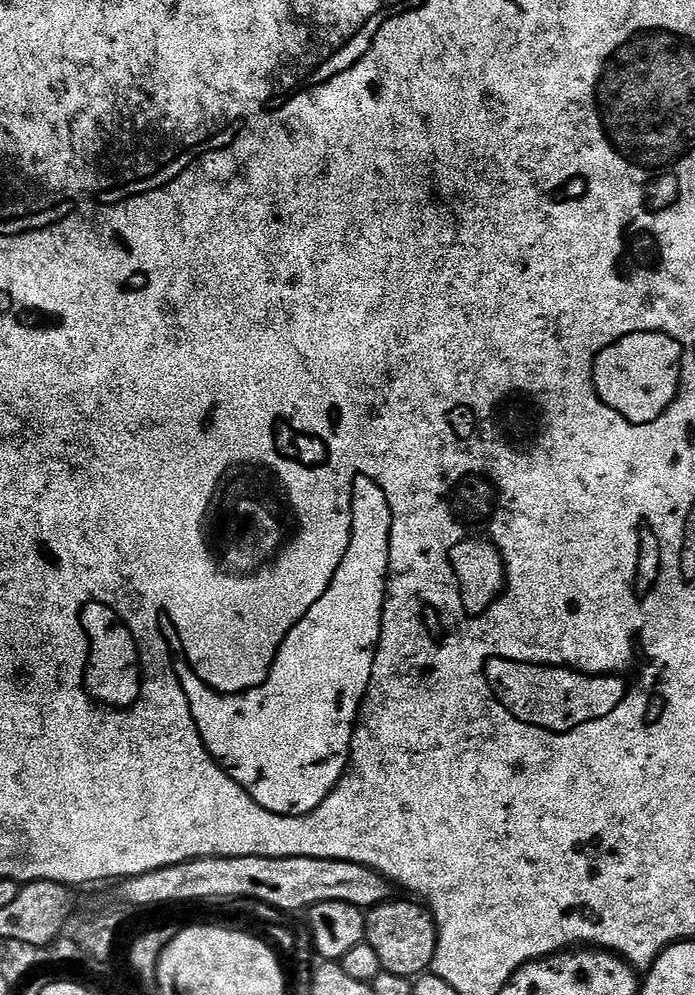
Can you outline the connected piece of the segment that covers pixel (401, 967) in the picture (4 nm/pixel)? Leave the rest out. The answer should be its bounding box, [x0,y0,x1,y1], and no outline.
[366,898,438,978]

